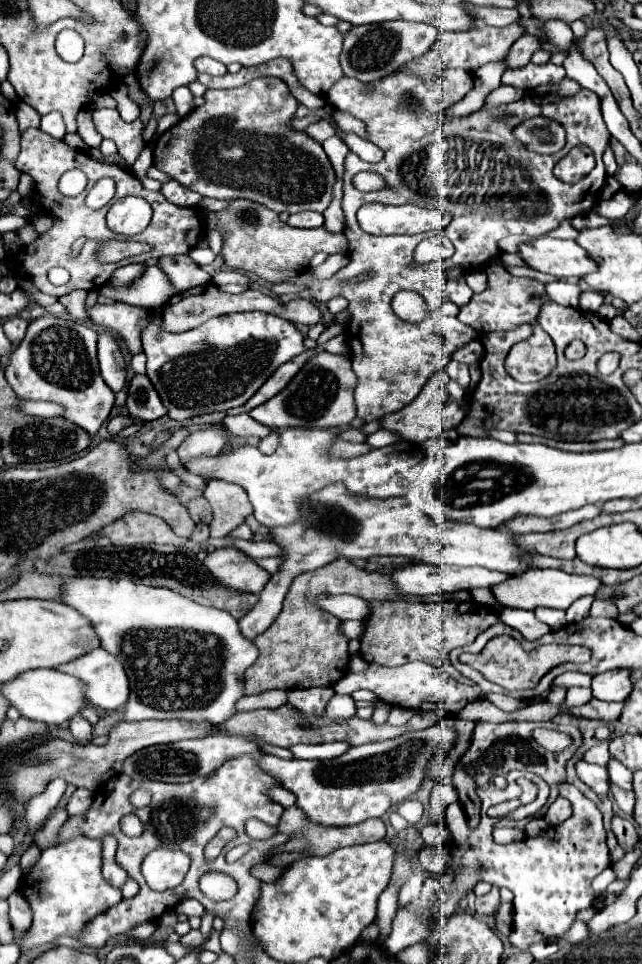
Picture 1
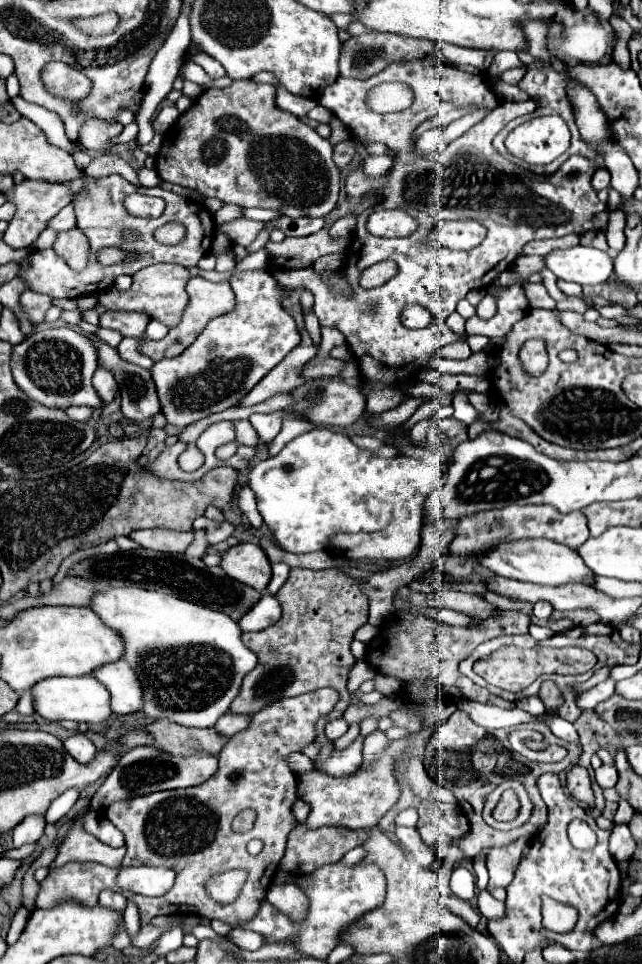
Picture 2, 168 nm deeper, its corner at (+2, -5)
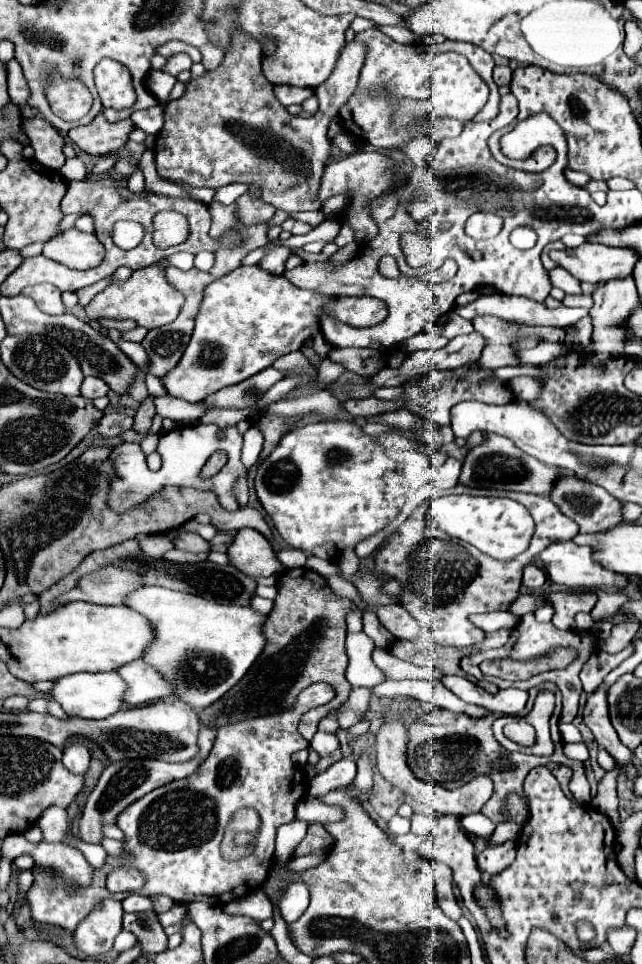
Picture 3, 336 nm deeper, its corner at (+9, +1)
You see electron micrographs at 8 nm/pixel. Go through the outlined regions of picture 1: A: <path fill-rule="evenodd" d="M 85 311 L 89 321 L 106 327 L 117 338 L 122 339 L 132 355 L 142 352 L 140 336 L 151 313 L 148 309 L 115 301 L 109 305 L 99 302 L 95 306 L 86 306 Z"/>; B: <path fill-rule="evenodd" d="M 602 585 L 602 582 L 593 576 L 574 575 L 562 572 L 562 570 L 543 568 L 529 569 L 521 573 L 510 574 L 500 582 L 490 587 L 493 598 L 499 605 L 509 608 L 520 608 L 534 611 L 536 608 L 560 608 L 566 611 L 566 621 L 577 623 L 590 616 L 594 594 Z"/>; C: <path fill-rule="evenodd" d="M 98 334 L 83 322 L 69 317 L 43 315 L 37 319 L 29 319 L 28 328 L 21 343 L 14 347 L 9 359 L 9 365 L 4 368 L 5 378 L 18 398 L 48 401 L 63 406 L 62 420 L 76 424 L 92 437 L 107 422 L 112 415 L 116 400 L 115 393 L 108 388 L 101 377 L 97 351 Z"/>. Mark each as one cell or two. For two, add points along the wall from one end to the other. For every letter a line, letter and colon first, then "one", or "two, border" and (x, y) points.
A: one
B: two, border (593, 596), (585, 594), (579, 597), (566, 610)
C: one

